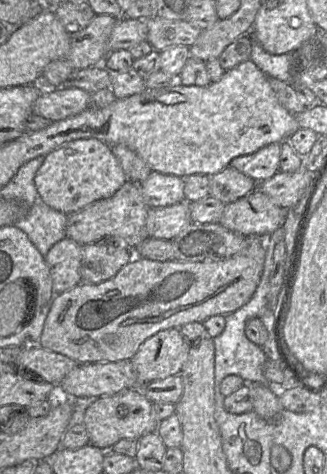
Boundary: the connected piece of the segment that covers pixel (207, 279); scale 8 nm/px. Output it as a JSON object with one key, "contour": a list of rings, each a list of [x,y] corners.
{"contour":[[[245,236],[243,248],[224,259],[186,262],[154,261],[134,257],[112,278],[101,283],[80,283],[56,294],[44,323],[38,345],[62,354],[78,364],[131,360],[141,344],[157,332],[180,328],[190,322],[203,323],[214,315],[228,315],[245,305],[253,296],[262,274],[266,256],[266,237]]]}

